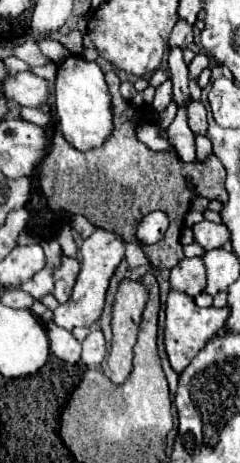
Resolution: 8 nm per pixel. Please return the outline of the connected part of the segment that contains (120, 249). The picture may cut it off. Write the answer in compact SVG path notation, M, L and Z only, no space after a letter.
M95 228L95 232L83 242L81 246L81 272L77 276L77 282L73 286L73 294L65 304L59 304L53 310L53 322L65 330L73 330L75 326L91 326L93 322L99 320L105 304L105 292L109 286L109 280L119 266L119 262L125 256L125 242L103 228Z

